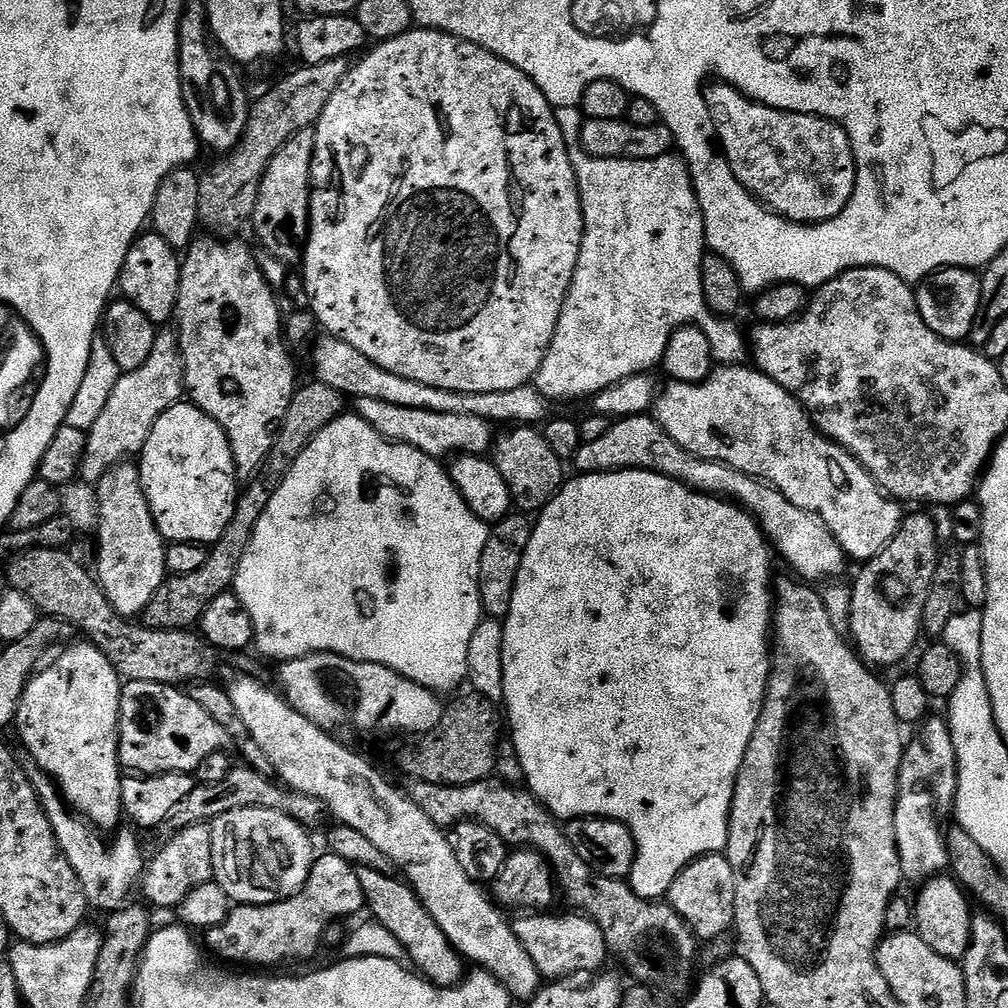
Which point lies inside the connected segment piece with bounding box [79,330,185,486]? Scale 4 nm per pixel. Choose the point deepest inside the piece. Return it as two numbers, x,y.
142,396

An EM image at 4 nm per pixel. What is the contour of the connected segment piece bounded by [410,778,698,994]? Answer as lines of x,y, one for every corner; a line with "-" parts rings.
492,778
461,788
443,788
437,784
419,782
413,783
411,787
411,800
441,828
448,830
462,820
476,820
480,824
490,826
490,830
494,830
510,846
540,853
548,861
558,881
558,888
563,899
565,896
576,907
573,909
589,916
600,927
609,949
615,955
616,952
620,955
621,962
628,967
628,972
636,979
633,981
637,985
647,986
660,994
684,991
687,993
693,987
694,976
692,980
691,972
692,963
696,960
698,941
691,928
688,927
688,923
672,909
671,904
660,900
643,900
641,896
634,894
631,883
600,876
590,866
586,866
586,862
582,862
582,858
574,854
574,846
570,846
565,829
557,823
552,813
531,792
520,786
497,782

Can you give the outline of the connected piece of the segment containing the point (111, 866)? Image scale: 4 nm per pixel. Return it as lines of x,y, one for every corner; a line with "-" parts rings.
39,770
31,773
30,779
40,799
46,818
50,818
50,826
54,830
54,838
66,854
66,862
74,866
74,874
78,874
78,882
82,882
82,890
86,894
89,905
103,914
111,914
125,907
132,887
140,880
144,872
144,860
136,853
136,840
130,833
121,831
120,840
112,845
104,844
99,831
87,820
73,813
56,787
52,777

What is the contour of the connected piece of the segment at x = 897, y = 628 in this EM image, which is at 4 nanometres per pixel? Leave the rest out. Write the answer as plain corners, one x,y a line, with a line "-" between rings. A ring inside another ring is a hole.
905,515
900,521
898,534
894,538
890,538
890,542
873,560
867,561
861,567
864,569
857,574
856,585
852,584
850,588
852,601
850,602
849,612
849,633
851,643
864,664
875,666
877,669
888,668
891,664
906,659
911,654
916,639
921,638
923,603
926,600
931,579
934,578
938,561
936,542
938,542
938,535
931,515

